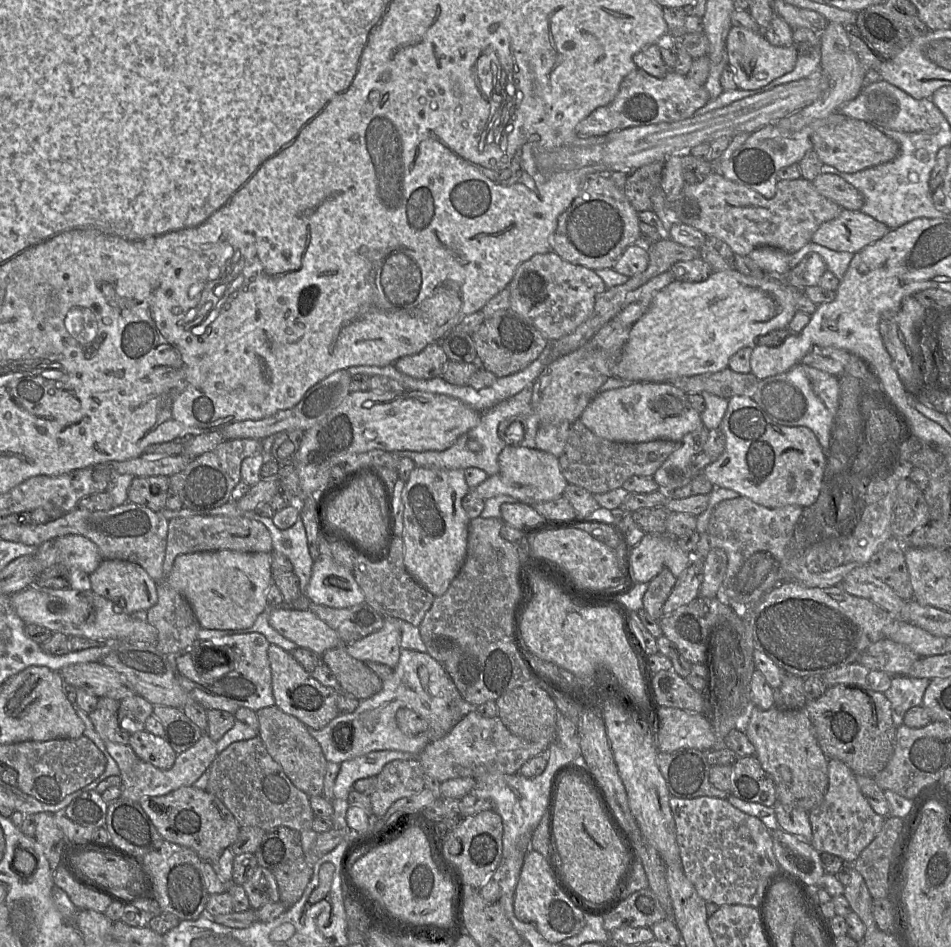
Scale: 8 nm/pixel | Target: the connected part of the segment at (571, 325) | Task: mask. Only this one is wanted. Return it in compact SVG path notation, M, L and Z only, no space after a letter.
M550 251L523 262L508 285L510 310L536 328L549 342L573 333L593 313L596 297L607 288L592 270L563 260Z

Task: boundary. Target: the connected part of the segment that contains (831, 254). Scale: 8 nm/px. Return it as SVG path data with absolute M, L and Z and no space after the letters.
M810 242L798 251L790 254L790 267L794 268L807 254L819 254L827 267L839 280L843 279L848 267L854 258L854 254L850 252L838 252L826 248L825 246Z

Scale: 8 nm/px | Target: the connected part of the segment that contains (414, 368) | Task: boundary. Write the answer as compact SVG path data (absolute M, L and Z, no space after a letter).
M432 343L421 352L404 356L394 365L398 371L416 379L442 377L448 357L440 343Z

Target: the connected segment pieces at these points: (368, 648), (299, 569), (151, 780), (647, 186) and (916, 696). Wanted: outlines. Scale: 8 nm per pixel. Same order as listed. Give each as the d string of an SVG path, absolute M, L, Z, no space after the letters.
M384 617L381 629L346 646L353 658L362 662L378 662L395 668L401 653L401 620Z
M254 510L244 515L261 522L270 532L273 550L284 554L293 565L293 572L299 578L300 593L304 595L312 575L313 562L307 543L305 526L299 517L295 524L286 530L275 526L271 517L261 516Z
M203 733L192 747L177 754L175 762L170 769L164 770L140 759L129 744L119 744L110 741L104 741L104 743L120 770L121 797L135 802L139 802L145 797L163 796L180 787L193 786L218 754L216 742L207 733Z
M656 160L628 173L623 191L637 212L652 211L651 196L657 188L661 188L664 165L665 160Z
M892 676L891 686L884 695L891 702L892 720L896 727L903 724L903 718L909 709L922 705L929 684L929 679Z

